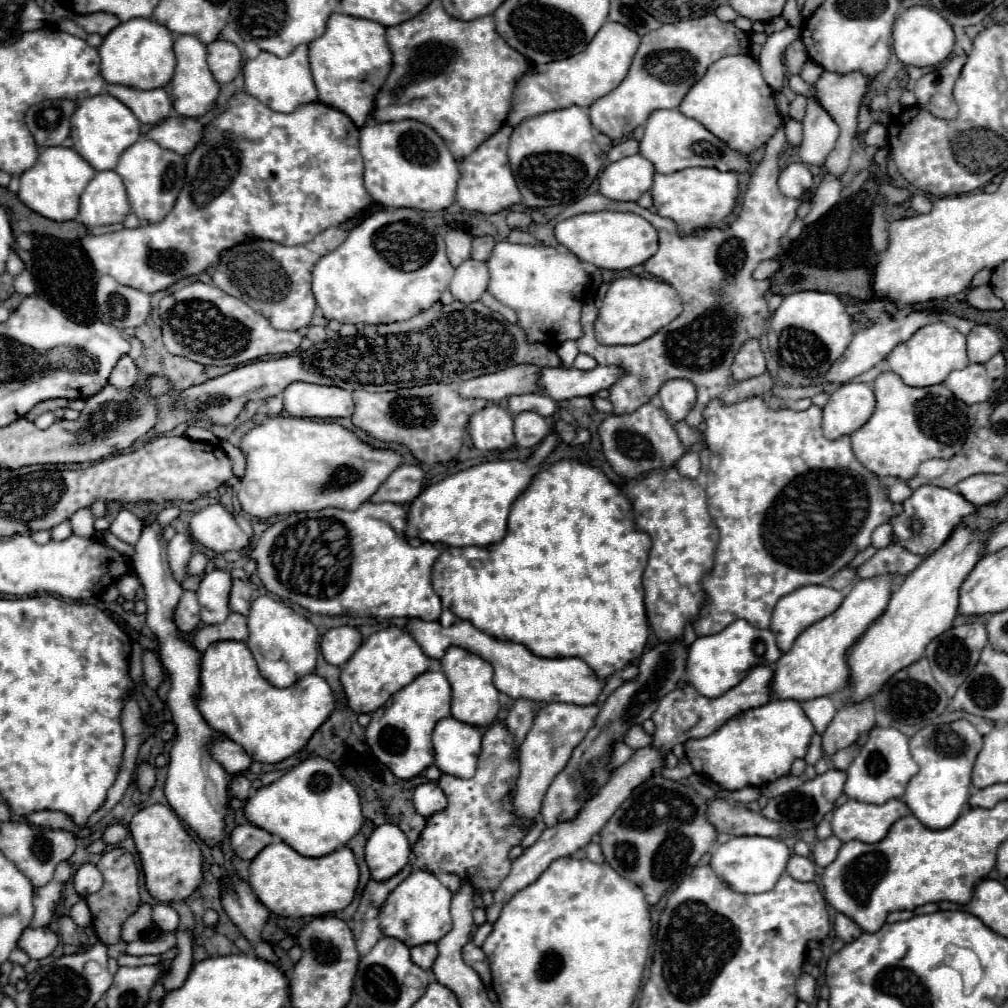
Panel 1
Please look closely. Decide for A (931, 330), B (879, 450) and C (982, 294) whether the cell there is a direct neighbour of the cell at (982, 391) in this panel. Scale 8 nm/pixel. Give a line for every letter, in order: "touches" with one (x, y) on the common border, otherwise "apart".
A: touches (953, 370)
B: touches (954, 395)
C: apart

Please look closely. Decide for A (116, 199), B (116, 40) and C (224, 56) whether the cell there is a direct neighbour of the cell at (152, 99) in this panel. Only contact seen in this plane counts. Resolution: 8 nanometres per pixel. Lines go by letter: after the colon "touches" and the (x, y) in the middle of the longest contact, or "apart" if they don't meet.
A: apart
B: touches (134, 87)
C: apart

